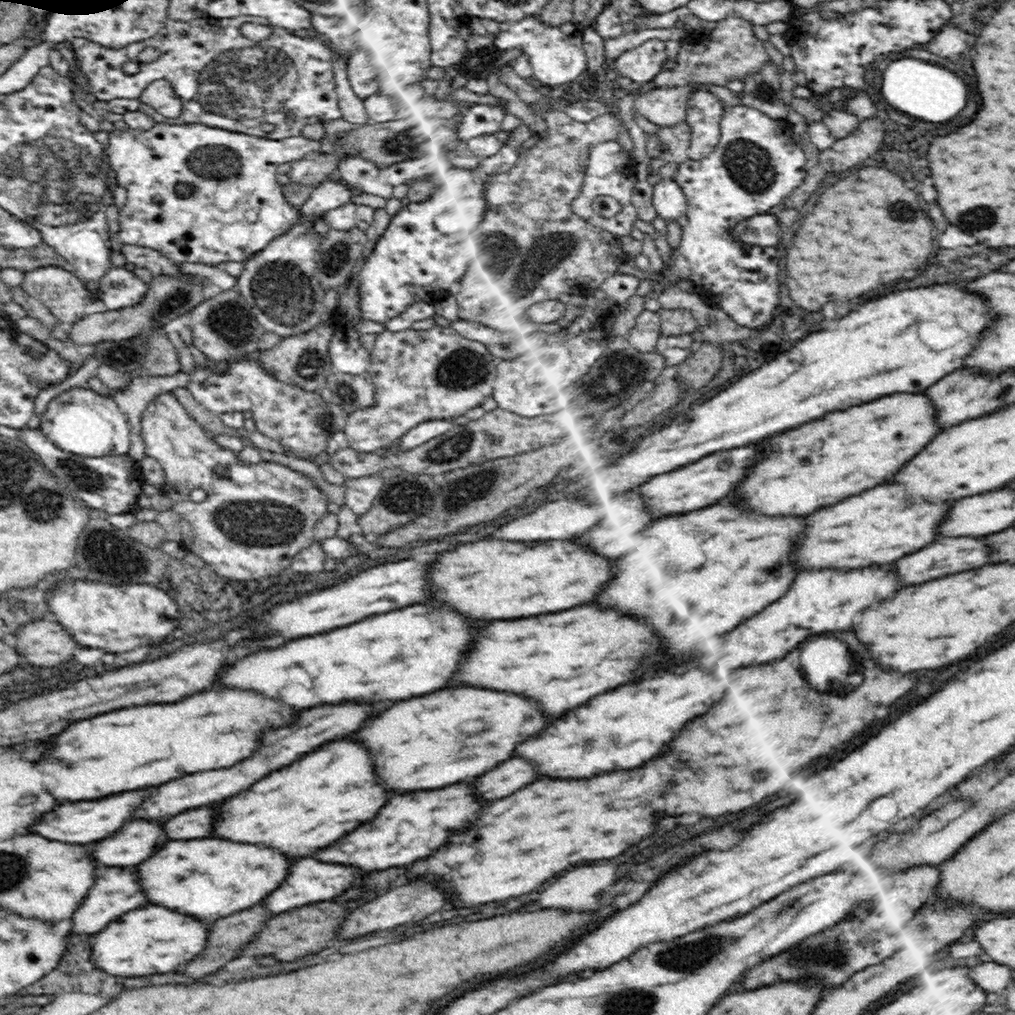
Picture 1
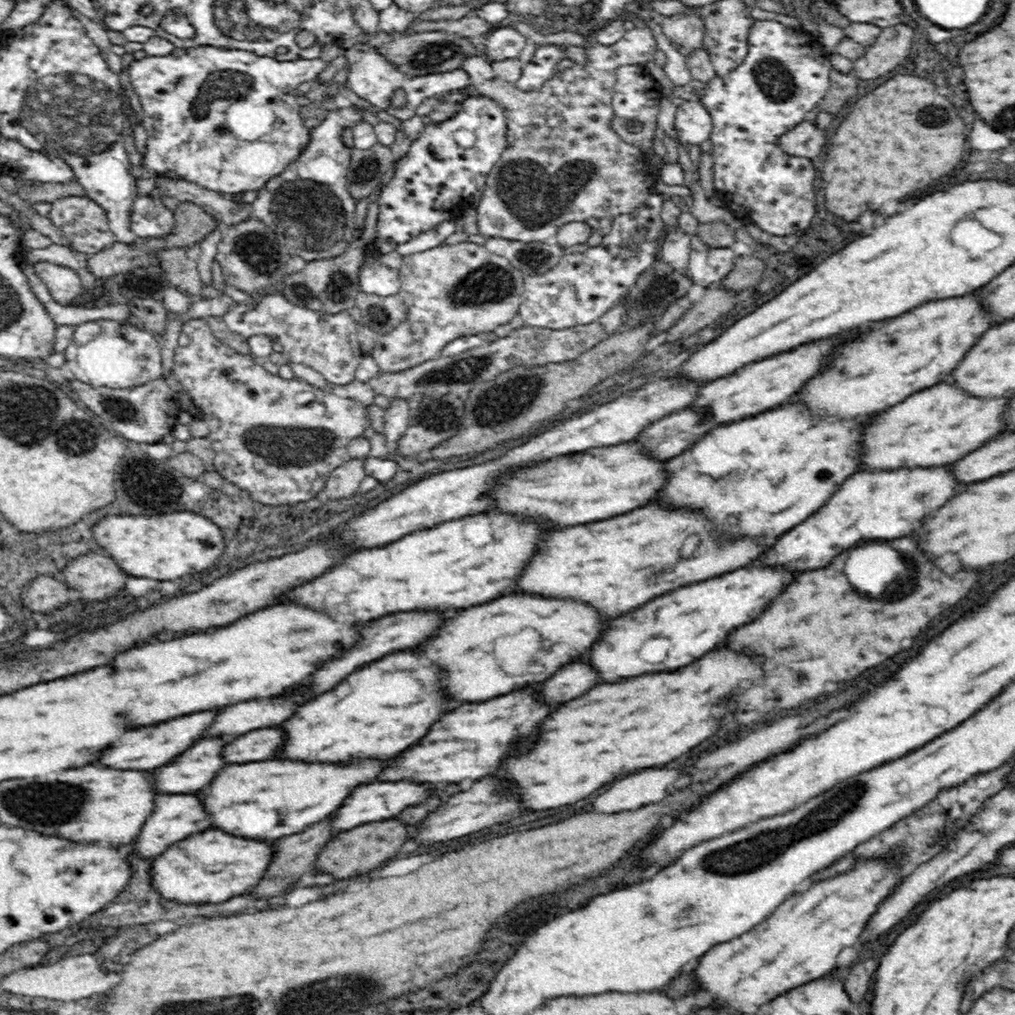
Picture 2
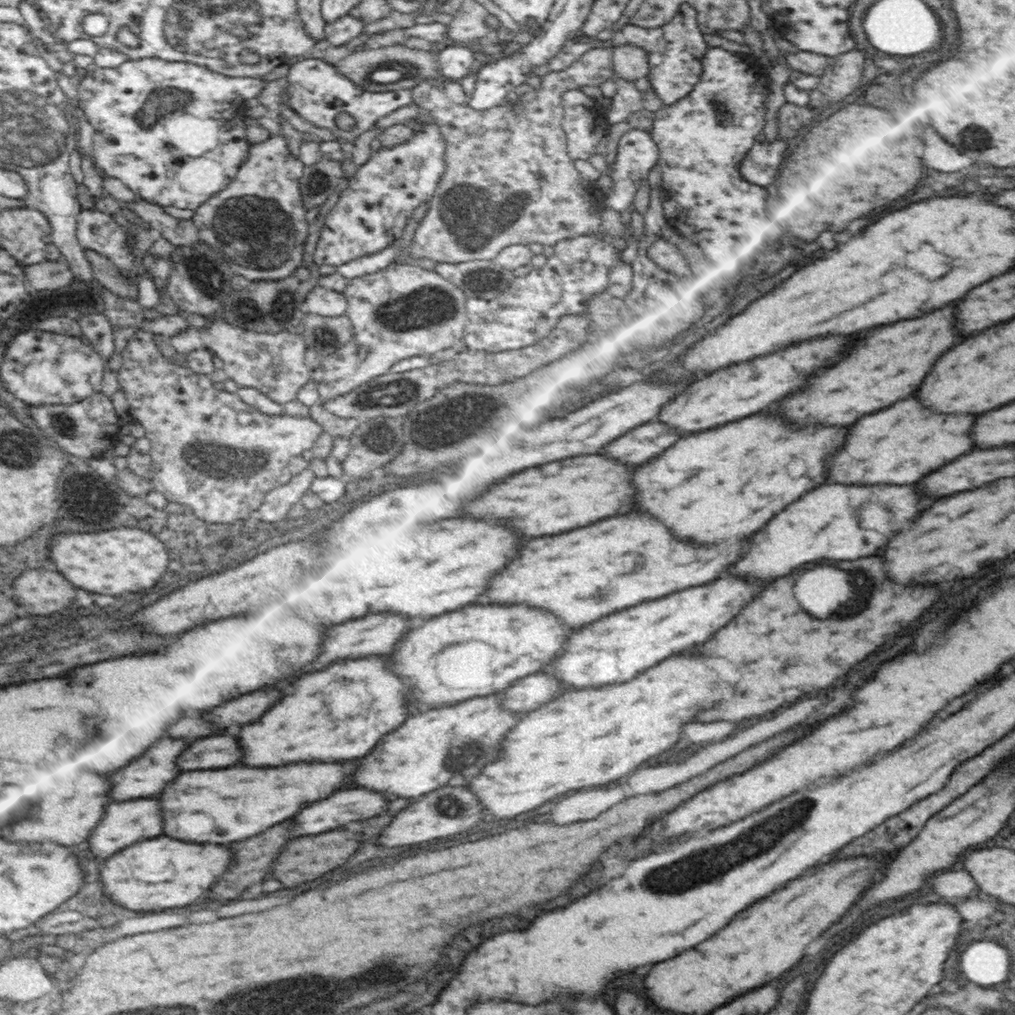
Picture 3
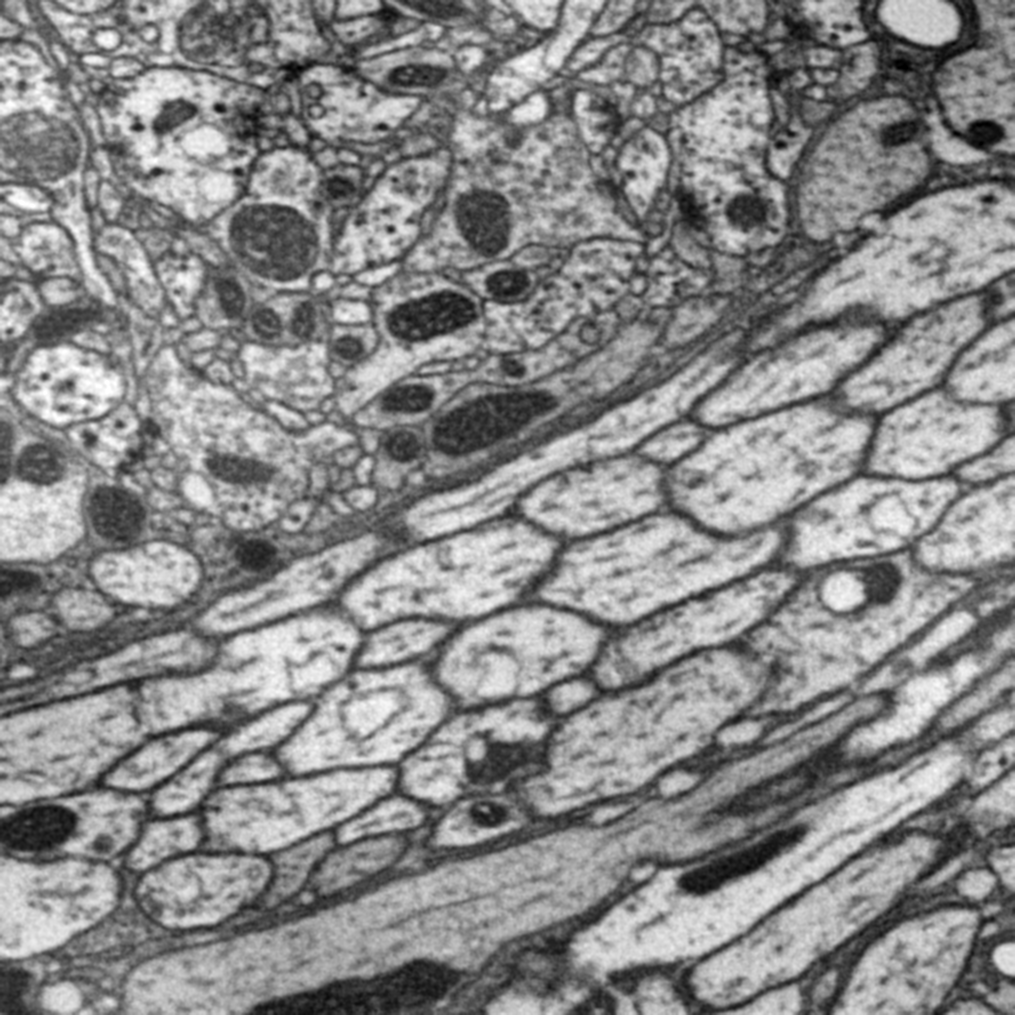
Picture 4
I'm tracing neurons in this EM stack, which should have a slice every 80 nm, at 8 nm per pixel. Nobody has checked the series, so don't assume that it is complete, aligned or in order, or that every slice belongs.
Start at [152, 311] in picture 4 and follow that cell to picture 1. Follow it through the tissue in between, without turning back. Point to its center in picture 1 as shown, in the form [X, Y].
[120, 289]

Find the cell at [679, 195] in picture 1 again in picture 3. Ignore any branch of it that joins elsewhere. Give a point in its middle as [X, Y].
[638, 152]

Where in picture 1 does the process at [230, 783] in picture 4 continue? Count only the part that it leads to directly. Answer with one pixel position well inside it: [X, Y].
[203, 879]

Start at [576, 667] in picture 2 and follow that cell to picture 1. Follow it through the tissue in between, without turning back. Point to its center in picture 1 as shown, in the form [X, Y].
[514, 774]

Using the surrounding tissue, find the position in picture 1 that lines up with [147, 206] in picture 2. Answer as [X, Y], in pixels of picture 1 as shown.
[124, 279]

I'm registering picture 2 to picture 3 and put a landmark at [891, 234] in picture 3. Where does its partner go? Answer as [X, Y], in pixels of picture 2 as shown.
[939, 212]

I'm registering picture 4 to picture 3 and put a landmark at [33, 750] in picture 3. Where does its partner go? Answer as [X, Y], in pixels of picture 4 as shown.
[64, 763]

